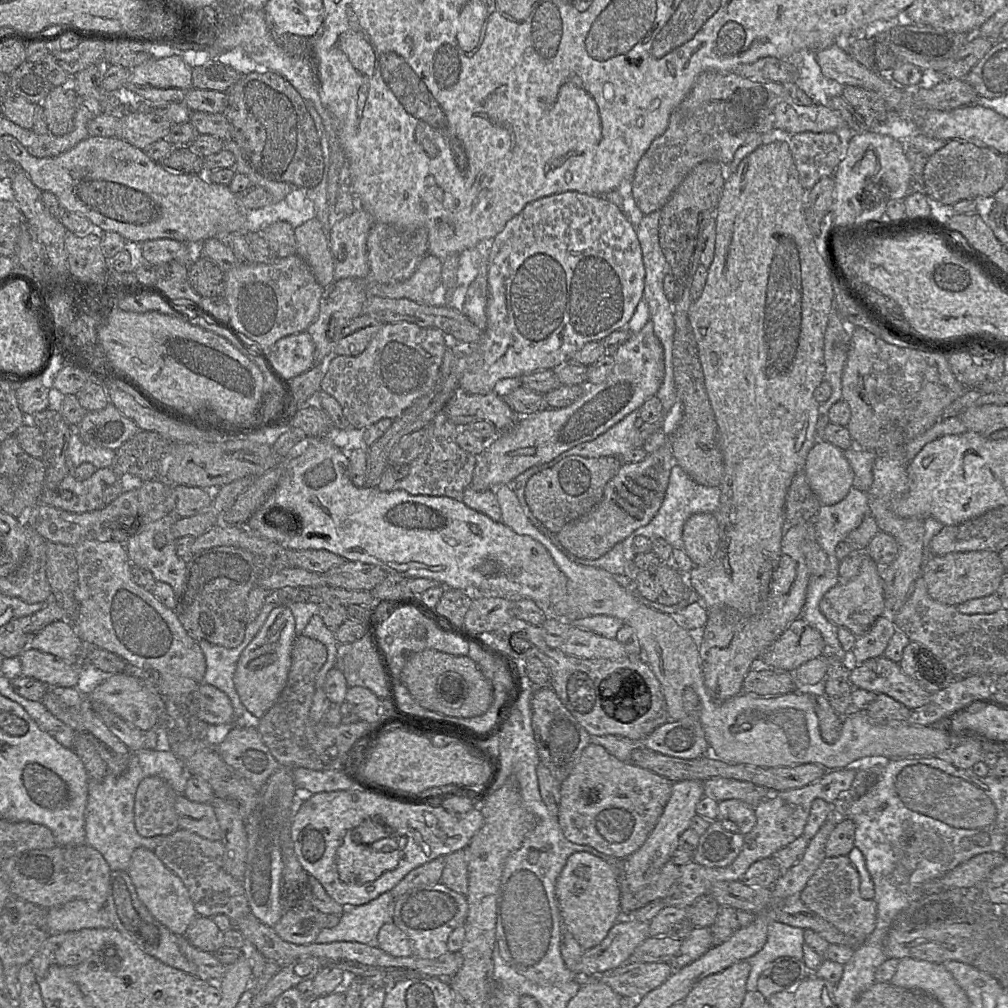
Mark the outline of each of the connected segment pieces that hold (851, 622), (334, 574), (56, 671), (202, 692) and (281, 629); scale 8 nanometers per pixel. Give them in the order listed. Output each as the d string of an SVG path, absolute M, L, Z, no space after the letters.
M866 552L857 576L848 581L840 581L828 590L819 603L822 614L837 627L849 629L856 637L865 635L876 619L886 613L882 569Z
M348 560L321 575L332 587L371 591L385 579L387 573L377 565Z
M26 649L19 655L21 675L34 678L46 684L49 688L76 688L80 678L80 665L71 665L64 660L35 649Z
M202 683L192 695L193 713L209 725L235 725L229 697L216 687Z
M281 605L270 612L259 632L242 652L234 673L234 684L251 720L259 720L275 704L285 688L295 637L293 614L288 607Z

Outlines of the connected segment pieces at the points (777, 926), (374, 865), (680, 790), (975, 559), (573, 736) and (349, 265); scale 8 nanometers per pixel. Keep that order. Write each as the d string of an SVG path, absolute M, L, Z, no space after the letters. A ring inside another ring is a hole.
M770 922L767 940L763 948L747 960L751 970L747 979L747 991L757 990L757 981L765 967L782 956L803 960L804 929L781 922Z
M349 830L336 852L337 872L341 881L365 884L376 880L382 873L397 867L401 849L390 852L374 850L370 845L357 844Z
M682 780L672 784L671 797L656 826L644 844L625 858L625 872L631 891L637 892L649 884L661 868L670 861L673 852L679 847L678 841L681 835L690 827L691 820L696 815L696 805L703 796L704 788L701 780Z
M980 550L933 556L923 566L921 577L932 599L942 604L957 606L968 600L996 593L1004 573L1005 568L999 553Z
M549 686L537 687L531 699L532 729L540 762L562 783L572 772L582 754L591 743L591 736L565 707Z
M358 207L352 214L333 224L329 232L329 247L334 262L334 281L344 278L365 278L369 274L366 243L369 230L374 222L366 210ZM342 249L346 251L346 259L341 262L337 260L337 255Z

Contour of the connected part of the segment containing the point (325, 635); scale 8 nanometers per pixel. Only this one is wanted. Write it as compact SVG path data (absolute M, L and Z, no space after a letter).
M318 614L311 617L301 635L320 641L327 649L326 661L316 676L316 689L322 688L327 673L335 667L337 647L340 643L337 641L334 631L325 625L323 619Z

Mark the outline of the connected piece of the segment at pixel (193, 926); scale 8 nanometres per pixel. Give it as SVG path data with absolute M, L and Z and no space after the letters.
M198 915L189 924L185 937L194 947L212 954L224 946L224 933L210 917Z

